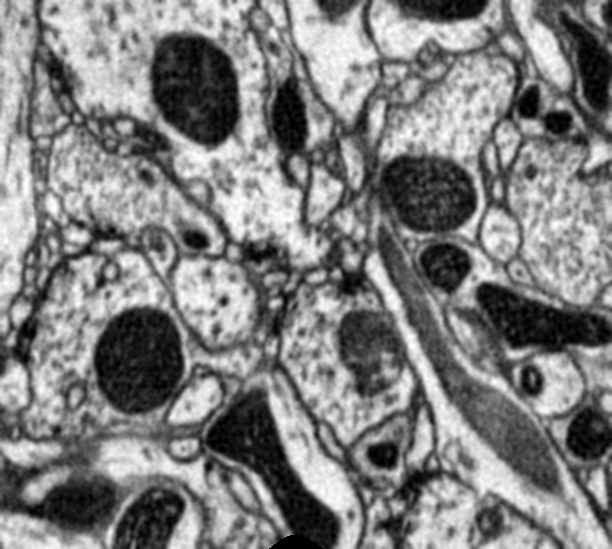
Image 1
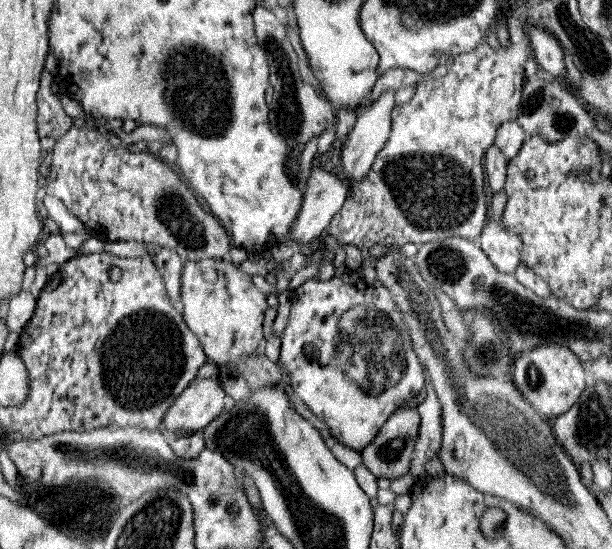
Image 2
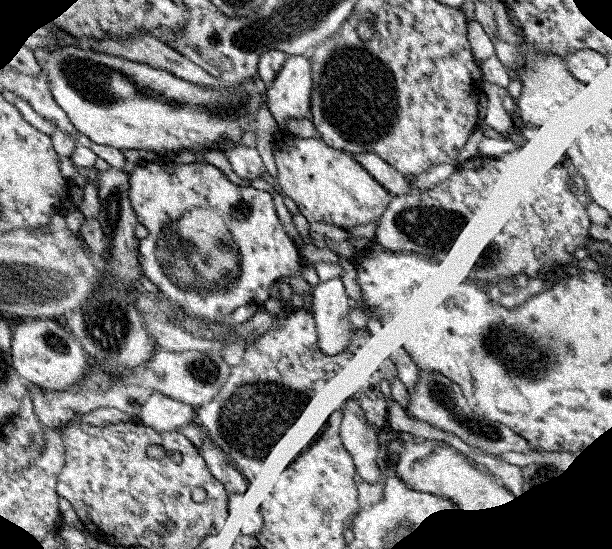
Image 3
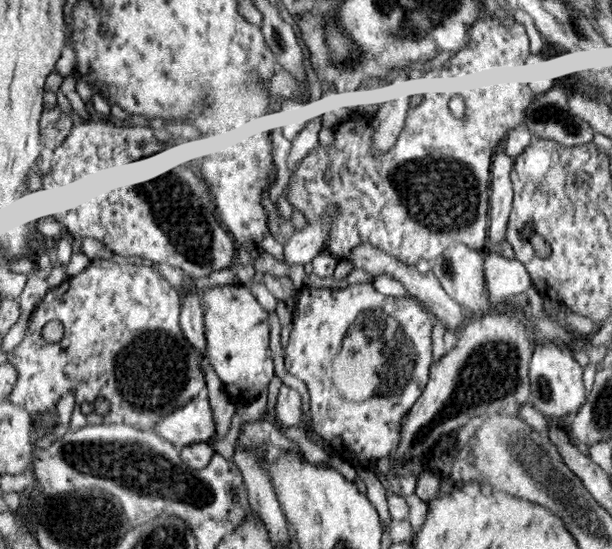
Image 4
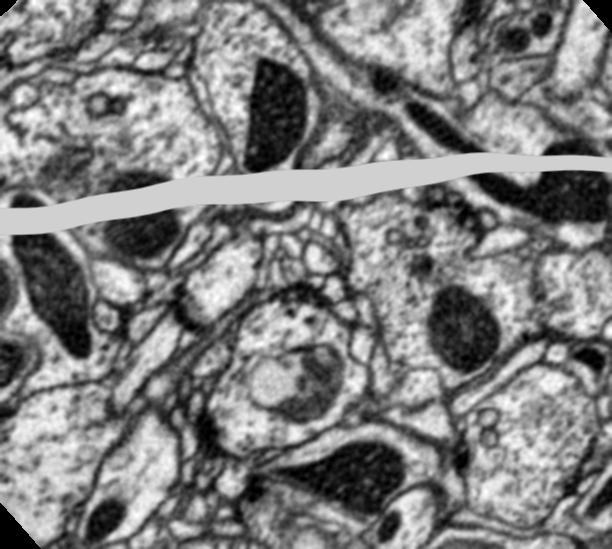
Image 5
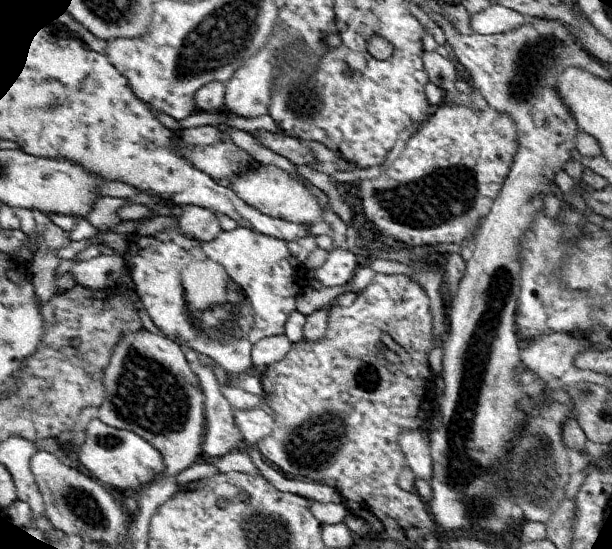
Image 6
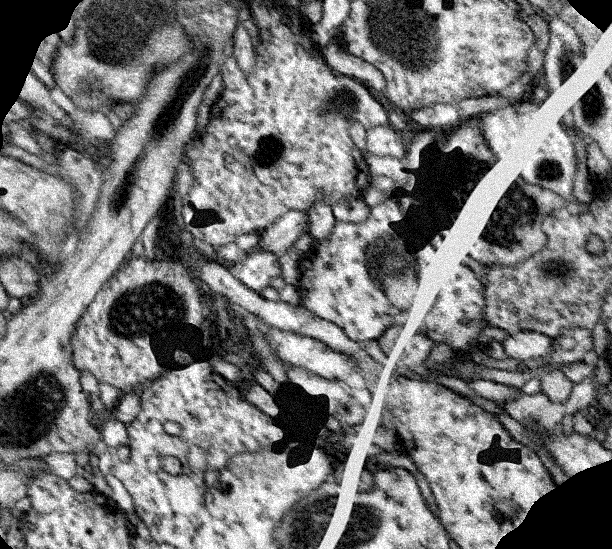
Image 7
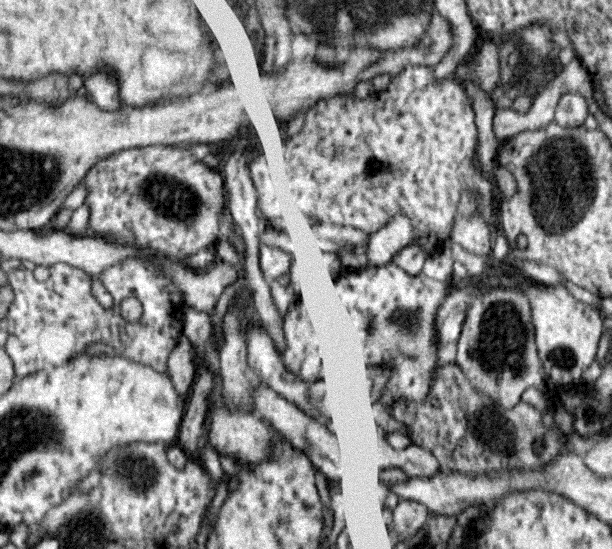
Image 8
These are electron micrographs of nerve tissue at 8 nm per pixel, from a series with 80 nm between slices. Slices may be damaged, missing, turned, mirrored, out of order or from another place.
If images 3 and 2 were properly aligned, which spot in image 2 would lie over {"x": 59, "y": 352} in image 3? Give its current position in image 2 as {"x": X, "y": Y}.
{"x": 540, "y": 368}

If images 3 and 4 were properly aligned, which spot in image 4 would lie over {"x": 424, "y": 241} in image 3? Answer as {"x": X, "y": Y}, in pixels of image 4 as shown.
{"x": 198, "y": 222}

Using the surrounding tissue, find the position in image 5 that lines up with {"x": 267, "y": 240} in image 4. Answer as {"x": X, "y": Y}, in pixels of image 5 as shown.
{"x": 312, "y": 229}

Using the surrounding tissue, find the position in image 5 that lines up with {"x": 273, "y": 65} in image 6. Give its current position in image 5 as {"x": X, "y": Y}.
{"x": 100, "y": 244}

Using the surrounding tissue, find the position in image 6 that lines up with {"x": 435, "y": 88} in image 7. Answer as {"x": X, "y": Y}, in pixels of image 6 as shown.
{"x": 221, "y": 490}

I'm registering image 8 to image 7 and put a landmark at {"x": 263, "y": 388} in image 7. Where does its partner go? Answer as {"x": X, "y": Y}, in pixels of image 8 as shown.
{"x": 201, "y": 339}

